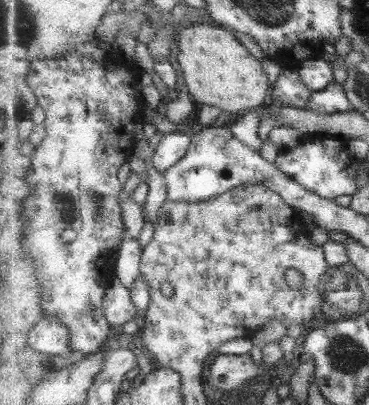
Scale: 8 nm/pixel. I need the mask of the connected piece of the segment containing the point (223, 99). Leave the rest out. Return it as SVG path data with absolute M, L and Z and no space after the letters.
M194 23L181 27L177 63L185 71L191 95L199 103L213 105L229 113L257 110L265 99L271 99L271 83L263 64L247 51L245 45L229 30L215 23Z

